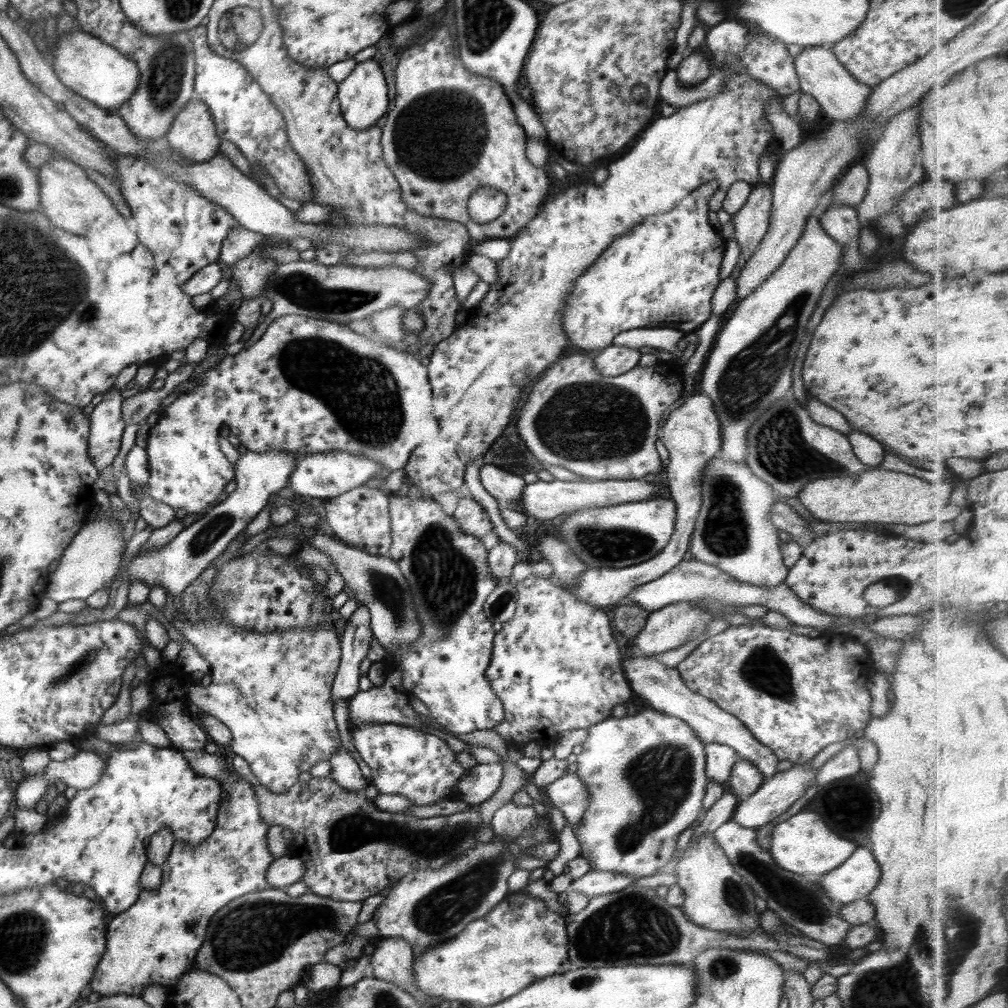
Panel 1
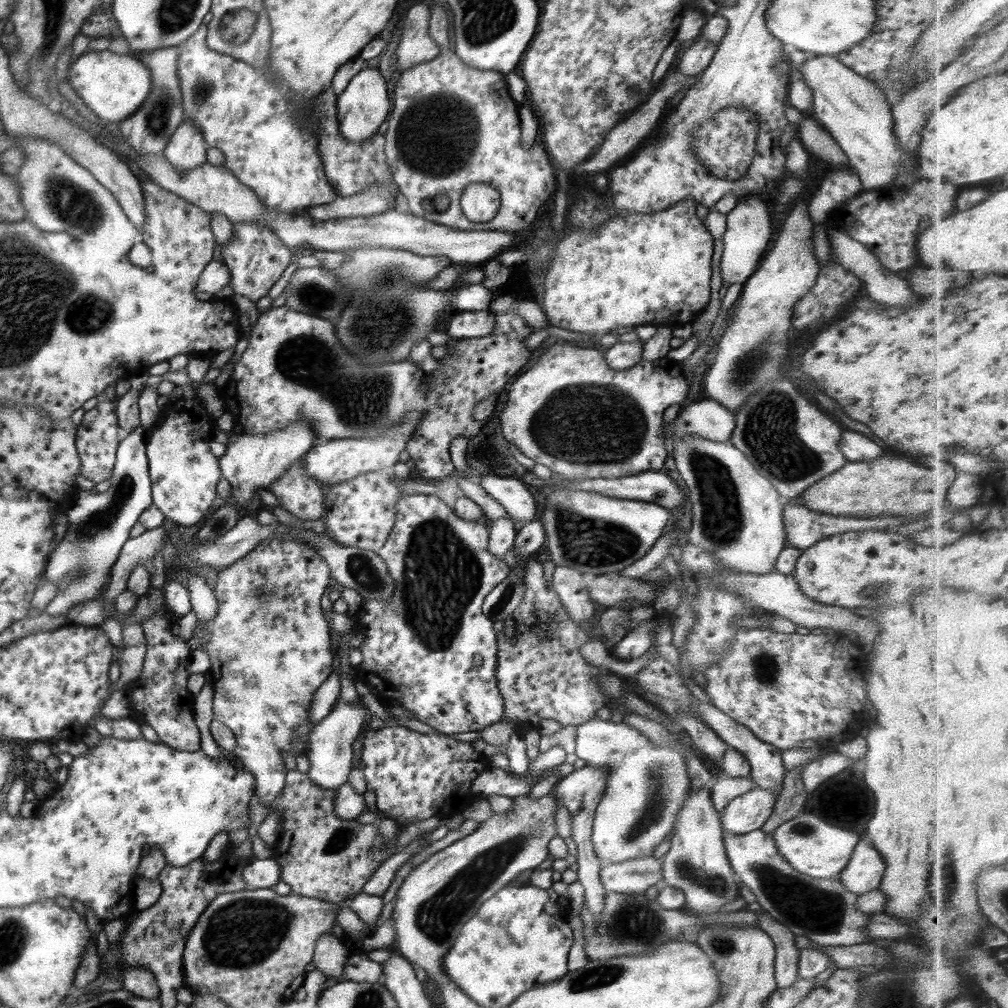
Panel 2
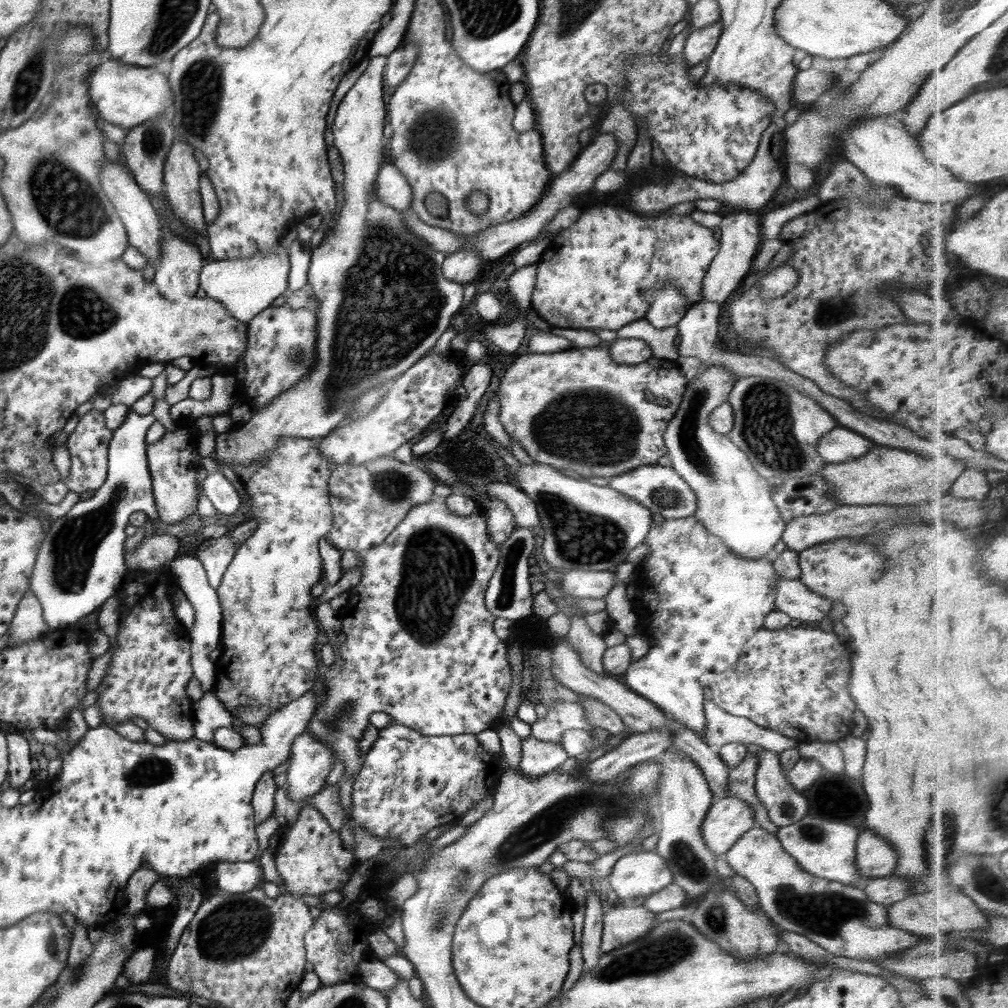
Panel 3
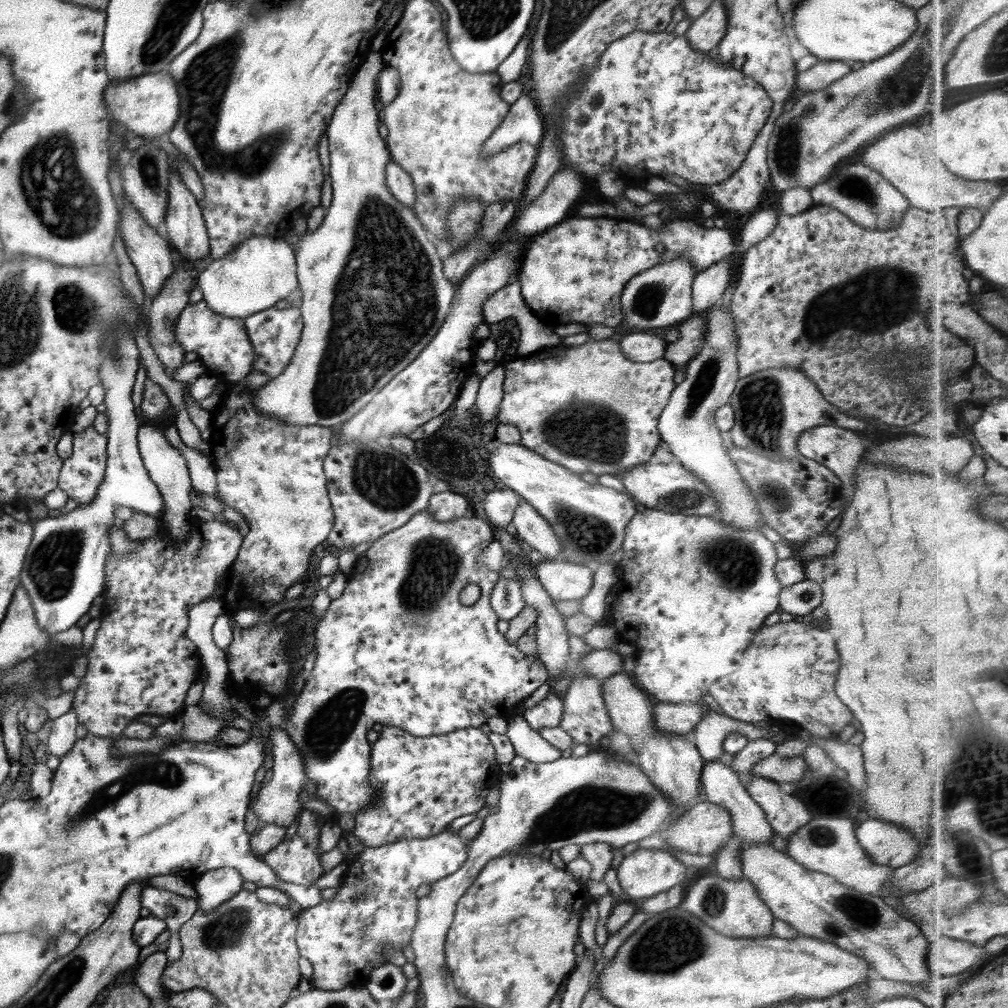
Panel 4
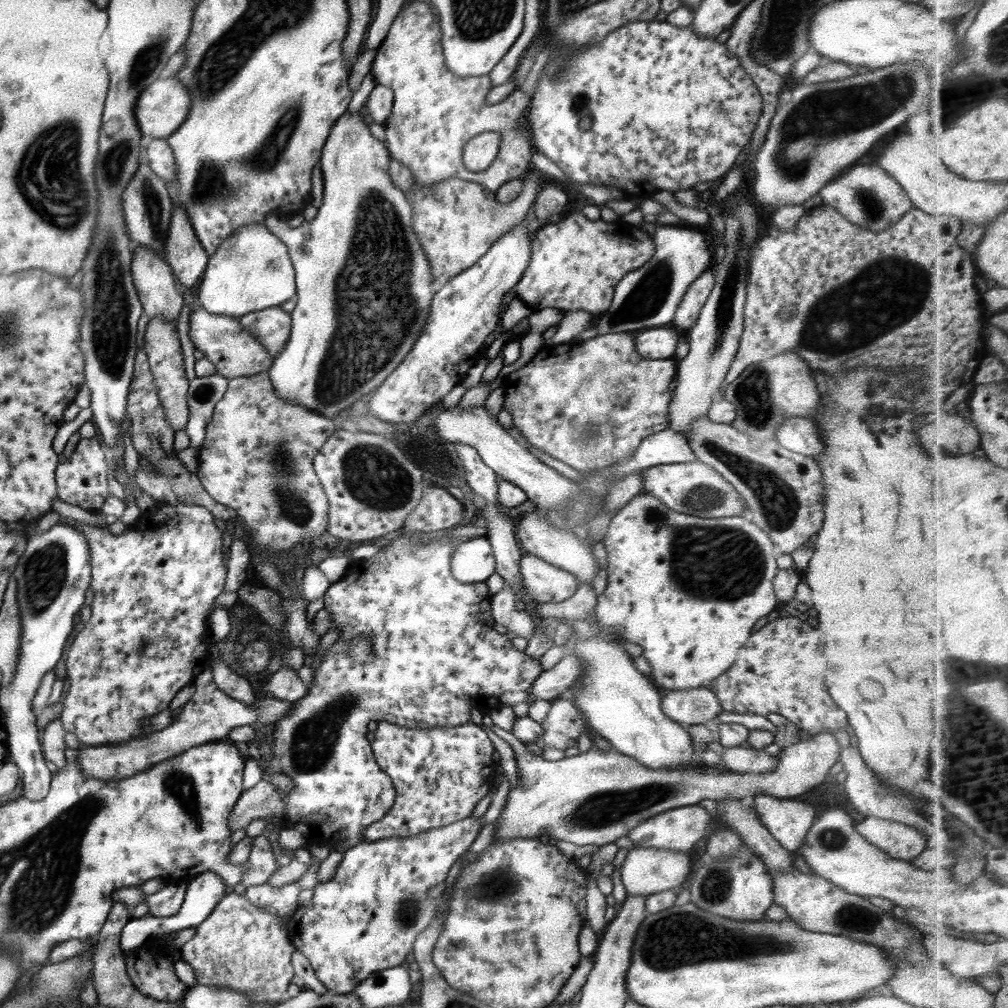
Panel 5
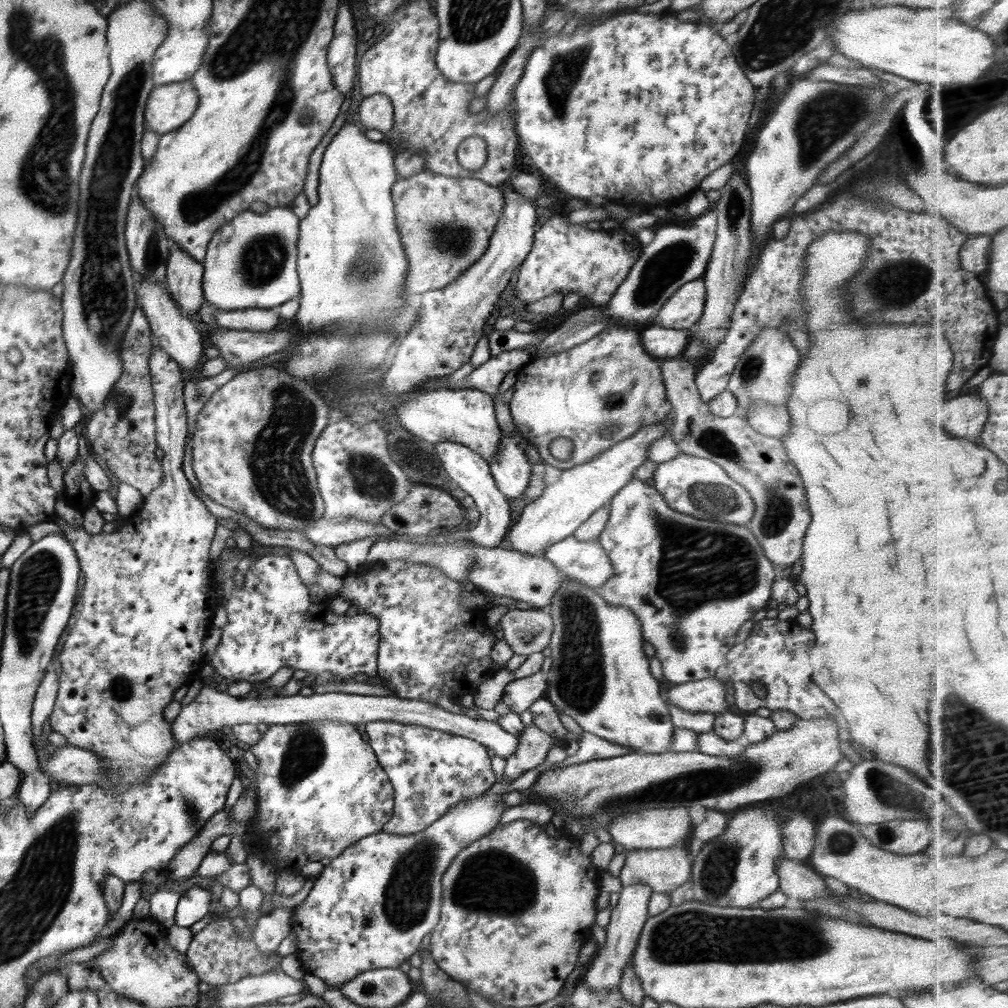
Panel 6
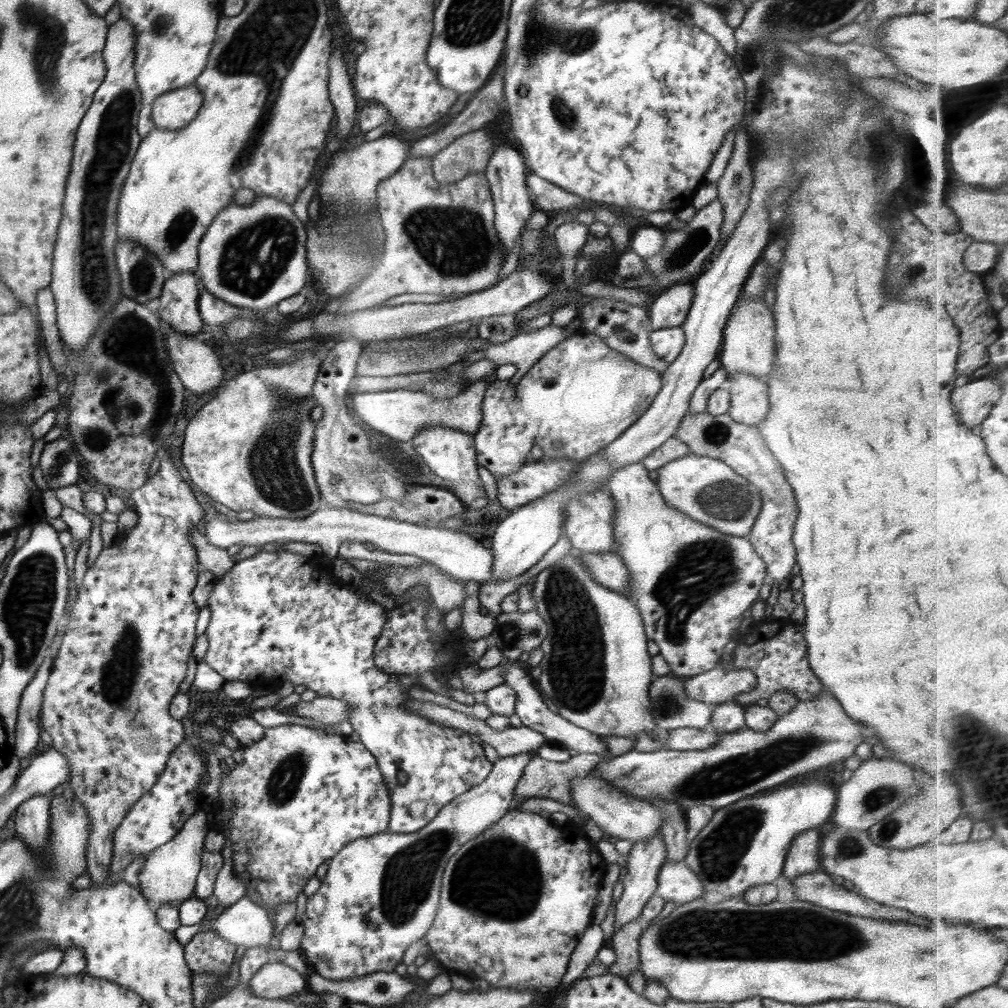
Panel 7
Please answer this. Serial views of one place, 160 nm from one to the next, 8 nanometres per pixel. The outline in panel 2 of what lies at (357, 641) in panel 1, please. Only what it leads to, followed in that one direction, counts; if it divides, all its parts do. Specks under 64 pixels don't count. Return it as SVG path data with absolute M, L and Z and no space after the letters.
M338 672L330 673L330 677L322 682L322 685L314 693L310 713L308 713L308 724L316 725L330 714L336 701L341 699L340 684L341 676L338 676Z

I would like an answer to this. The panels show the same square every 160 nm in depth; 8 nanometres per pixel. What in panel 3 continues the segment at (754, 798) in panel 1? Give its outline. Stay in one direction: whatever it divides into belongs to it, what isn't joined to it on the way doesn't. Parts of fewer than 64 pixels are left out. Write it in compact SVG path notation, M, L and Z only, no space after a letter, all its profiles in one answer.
M722 798L710 805L701 835L705 845L716 856L724 854L744 834L755 826L755 812L740 798Z

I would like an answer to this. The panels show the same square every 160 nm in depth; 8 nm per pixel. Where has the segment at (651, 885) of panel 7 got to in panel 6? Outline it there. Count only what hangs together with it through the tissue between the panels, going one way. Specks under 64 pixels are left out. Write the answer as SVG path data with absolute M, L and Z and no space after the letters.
M637 882L637 884L623 887L619 893L619 901L616 906L611 907L610 922L605 926L606 944L595 951L585 971L582 973L582 981L591 990L619 989L621 974L624 972L623 968L631 960L643 926L649 917L649 900L653 890L648 885Z

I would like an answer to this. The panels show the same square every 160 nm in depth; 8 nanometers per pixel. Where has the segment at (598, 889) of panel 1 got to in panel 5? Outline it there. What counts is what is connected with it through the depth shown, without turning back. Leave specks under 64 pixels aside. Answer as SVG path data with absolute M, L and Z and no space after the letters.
M634 847L629 849L621 864L621 880L628 895L648 896L663 890L685 885L692 875L688 854L673 850L655 849L654 847Z

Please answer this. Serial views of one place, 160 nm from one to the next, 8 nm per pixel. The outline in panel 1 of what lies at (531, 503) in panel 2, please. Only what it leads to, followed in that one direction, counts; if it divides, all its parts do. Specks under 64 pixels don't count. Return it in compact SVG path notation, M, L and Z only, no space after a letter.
M485 464L479 472L483 487L499 502L517 507L526 482L495 464Z

